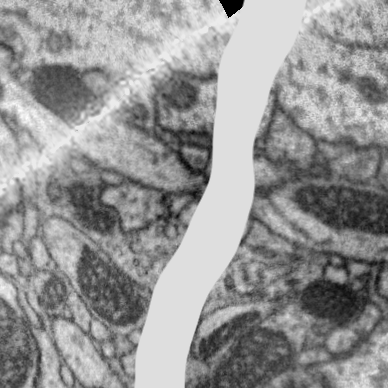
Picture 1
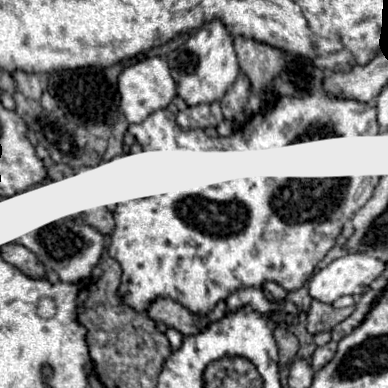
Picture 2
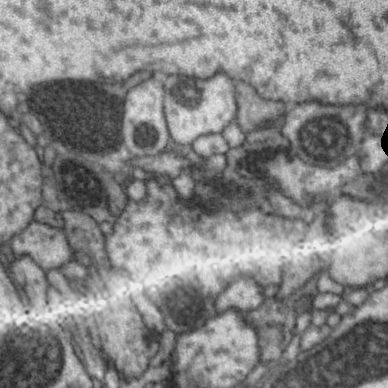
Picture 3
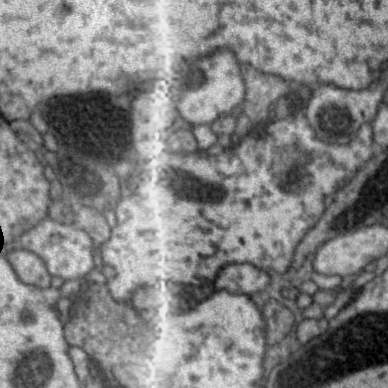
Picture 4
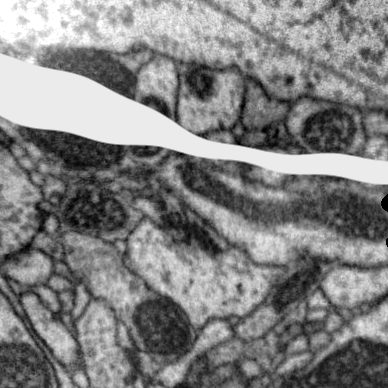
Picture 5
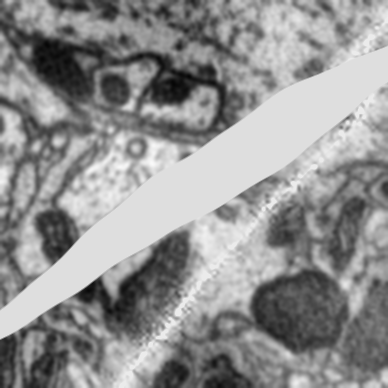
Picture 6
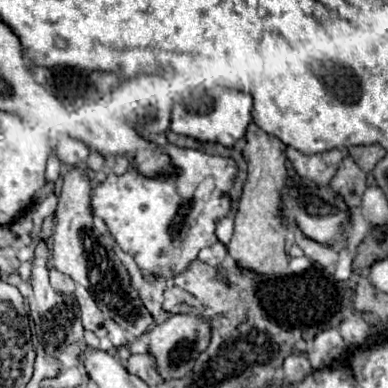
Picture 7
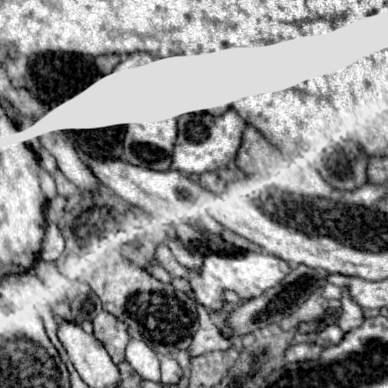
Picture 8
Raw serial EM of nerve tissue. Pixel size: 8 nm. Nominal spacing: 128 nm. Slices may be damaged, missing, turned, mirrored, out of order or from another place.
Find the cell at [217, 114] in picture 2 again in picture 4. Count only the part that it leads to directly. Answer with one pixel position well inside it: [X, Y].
[182, 141]

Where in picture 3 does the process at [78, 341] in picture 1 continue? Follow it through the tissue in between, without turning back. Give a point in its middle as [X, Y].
[25, 271]

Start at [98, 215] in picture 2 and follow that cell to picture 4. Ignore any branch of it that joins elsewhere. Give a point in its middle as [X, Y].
[94, 224]

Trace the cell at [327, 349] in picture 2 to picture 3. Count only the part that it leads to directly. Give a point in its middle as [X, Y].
[315, 335]

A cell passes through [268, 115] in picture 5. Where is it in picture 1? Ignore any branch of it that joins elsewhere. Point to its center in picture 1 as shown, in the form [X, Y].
[286, 144]

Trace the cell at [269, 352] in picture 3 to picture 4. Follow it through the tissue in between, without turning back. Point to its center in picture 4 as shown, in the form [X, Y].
[278, 320]

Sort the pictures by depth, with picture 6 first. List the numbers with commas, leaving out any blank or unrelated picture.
6, 7, 1, 8, 5, 3, 4, 2

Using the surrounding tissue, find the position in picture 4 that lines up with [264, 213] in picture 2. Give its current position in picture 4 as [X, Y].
[260, 188]

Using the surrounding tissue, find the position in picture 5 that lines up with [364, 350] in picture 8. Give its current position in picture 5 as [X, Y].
[348, 360]

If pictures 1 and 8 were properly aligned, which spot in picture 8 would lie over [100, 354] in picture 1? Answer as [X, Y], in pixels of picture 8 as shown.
[130, 377]

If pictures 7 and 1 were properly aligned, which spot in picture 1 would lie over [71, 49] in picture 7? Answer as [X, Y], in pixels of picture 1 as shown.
[61, 47]

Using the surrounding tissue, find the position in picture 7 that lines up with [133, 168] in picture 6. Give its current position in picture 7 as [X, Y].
[161, 184]

